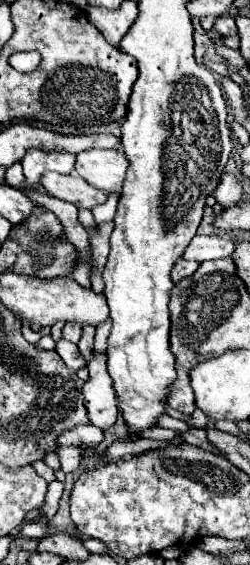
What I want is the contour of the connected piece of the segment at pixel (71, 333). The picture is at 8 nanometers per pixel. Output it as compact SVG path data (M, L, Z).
M66 323L64 329L62 329L62 333L64 333L64 339L68 339L72 343L78 343L80 337L82 337L82 327L76 325L76 323Z

